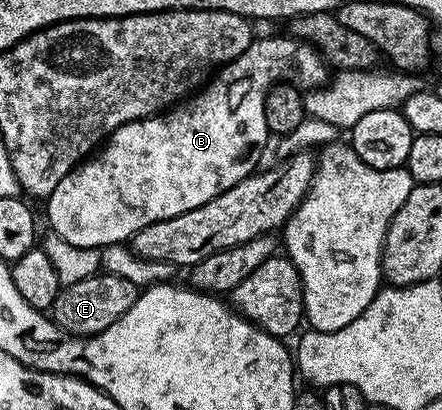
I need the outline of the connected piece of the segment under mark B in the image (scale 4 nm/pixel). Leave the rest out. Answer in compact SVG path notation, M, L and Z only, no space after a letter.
M289 34L270 35L254 42L227 63L185 101L146 119L120 125L93 152L92 157L72 168L45 200L49 230L74 246L103 249L125 244L144 225L180 217L192 209L212 201L258 167L259 152L267 146L268 130L264 119L266 94L274 84L294 84L299 89L321 87L327 82L328 64L317 49Z

